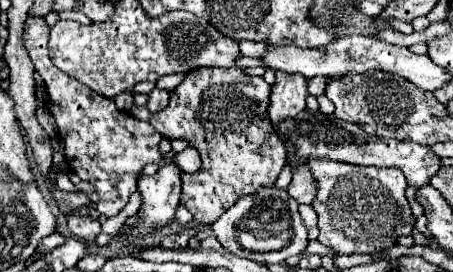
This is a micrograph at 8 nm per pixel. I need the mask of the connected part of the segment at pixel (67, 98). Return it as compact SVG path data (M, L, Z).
M27 18L23 36L29 58L33 60L37 72L45 82L49 98L47 110L57 122L59 138L65 144L65 158L69 162L69 170L95 188L99 196L97 210L101 214L109 218L117 216L129 202L129 196L135 192L143 166L149 162L159 162L163 158L159 150L159 142L163 136L149 122L139 122L127 112L121 112L115 106L113 98L103 98L101 94L87 90L87 86L83 86L79 80L69 78L67 74L57 70L47 54L49 26L43 18Z

